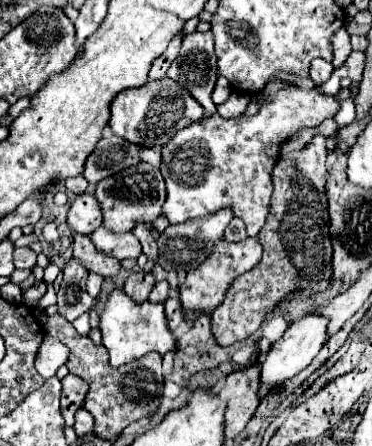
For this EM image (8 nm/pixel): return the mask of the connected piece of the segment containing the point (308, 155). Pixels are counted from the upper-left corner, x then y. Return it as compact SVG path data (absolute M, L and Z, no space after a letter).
M314 135L312 143L292 155L280 155L272 179L274 193L266 225L260 229L258 239L264 247L264 255L252 271L234 279L232 289L224 297L224 303L212 311L212 331L222 347L236 341L244 341L258 331L264 317L294 289L306 295L318 293L330 287L330 231L328 231L328 203L324 193L326 173L326 137Z

